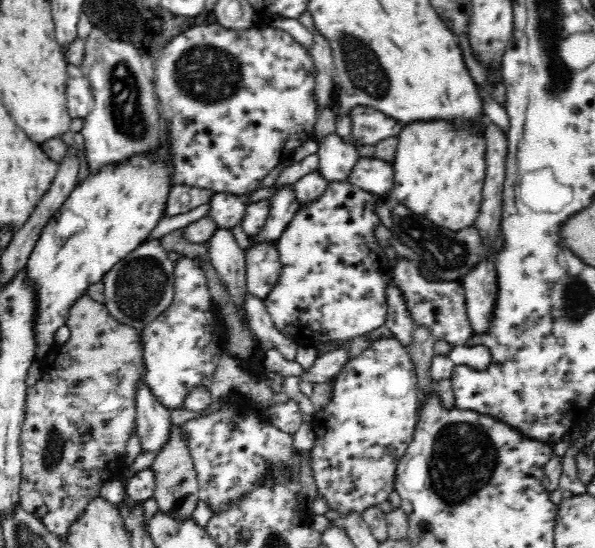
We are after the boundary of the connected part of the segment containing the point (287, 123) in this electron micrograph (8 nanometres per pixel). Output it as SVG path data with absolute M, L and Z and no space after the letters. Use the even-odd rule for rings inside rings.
M200 24L176 35L162 49L153 52L150 65L152 65L153 84L156 85L155 94L159 102L161 118L165 124L163 138L167 147L164 148L166 152L169 152L169 167L173 171L169 180L172 186L188 185L188 187L211 189L215 193L228 192L242 197L244 192L254 192L256 189L263 187L264 177L268 177L278 164L293 153L297 146L314 139L316 119L320 114L320 109L317 109L314 97L317 69L314 66L311 54L302 49L300 44L296 43L296 40L286 31L281 31L272 25L258 25L250 30L238 32L220 28L217 24L208 26Z

